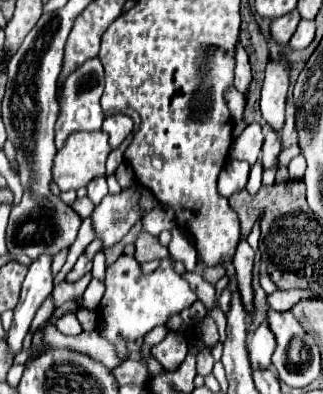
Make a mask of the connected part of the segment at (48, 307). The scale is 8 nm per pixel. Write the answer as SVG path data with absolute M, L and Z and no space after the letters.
M49 296L49 298L45 300L45 304L41 304L41 308L37 310L32 320L29 332L31 334L34 334L37 328L39 328L39 326L41 326L41 324L45 322L45 320L49 320L49 316L51 316L51 312L53 312L53 300L51 300L51 296Z

